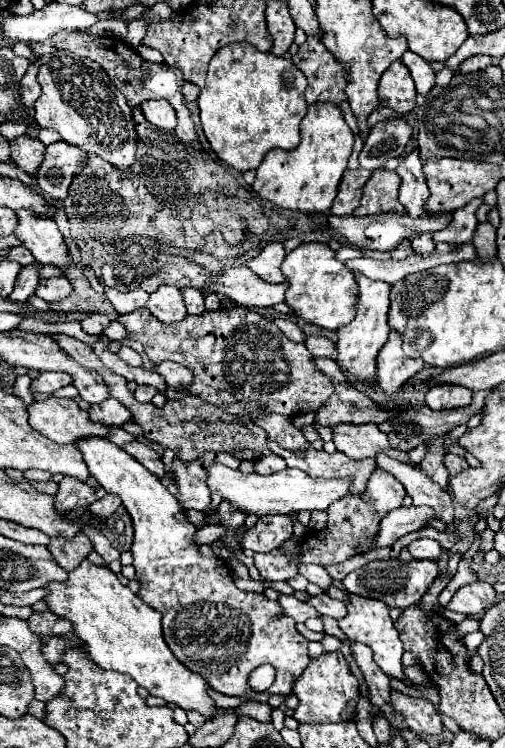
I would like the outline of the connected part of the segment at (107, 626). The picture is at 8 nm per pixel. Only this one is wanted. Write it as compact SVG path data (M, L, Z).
M87 559L79 563L73 571L69 571L67 581L51 581L45 585L49 595L45 597L45 603L51 613L55 613L61 619L67 619L73 625L73 633L81 639L83 649L89 653L89 657L101 667L101 669L111 669L119 671L125 675L131 675L139 687L145 687L151 695L165 699L167 703L175 703L181 709L189 711L195 709L199 711L205 719L213 717L215 703L207 695L207 681L183 667L175 655L169 651L167 643L163 641L161 633L161 613L155 611L153 607L145 605L127 585L123 585L117 575L107 567L107 565L93 565Z

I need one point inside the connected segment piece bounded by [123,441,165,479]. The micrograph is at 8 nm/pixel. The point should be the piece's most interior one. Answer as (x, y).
(143, 453)

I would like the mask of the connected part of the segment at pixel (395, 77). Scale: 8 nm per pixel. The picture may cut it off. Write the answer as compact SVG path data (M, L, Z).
M395 61L383 73L377 93L379 93L379 103L399 113L399 117L405 117L415 107L415 97L417 97L415 83L411 79L409 69L401 61Z

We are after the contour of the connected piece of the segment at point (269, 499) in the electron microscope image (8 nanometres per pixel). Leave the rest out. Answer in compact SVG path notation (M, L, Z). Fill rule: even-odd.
M211 463L207 467L207 487L209 491L219 491L231 507L247 513L257 515L263 519L265 515L283 515L283 513L297 513L297 511L311 511L311 509L327 509L333 501L345 497L349 493L349 479L311 479L307 473L299 469L285 469L273 475L259 475L259 473L243 473L239 469L229 469L221 463Z

